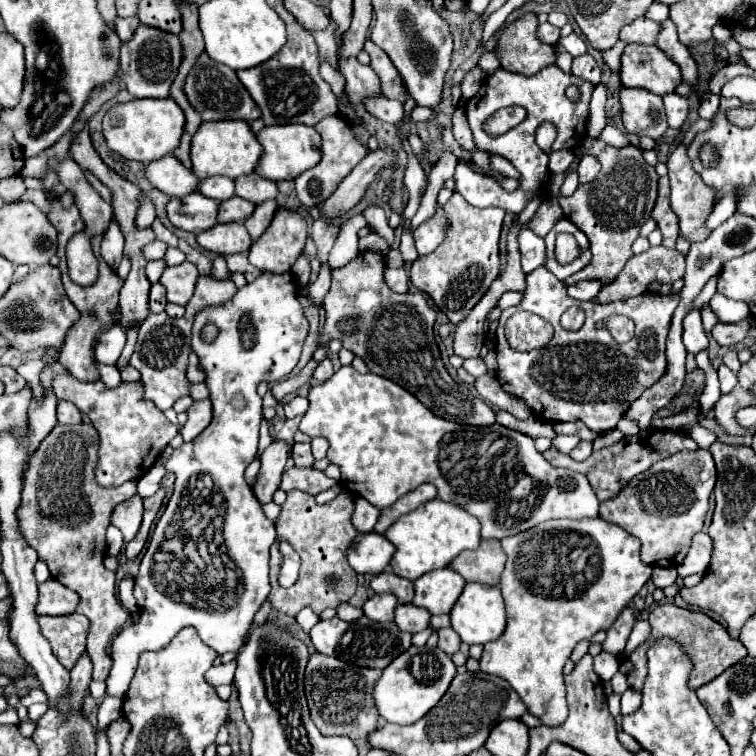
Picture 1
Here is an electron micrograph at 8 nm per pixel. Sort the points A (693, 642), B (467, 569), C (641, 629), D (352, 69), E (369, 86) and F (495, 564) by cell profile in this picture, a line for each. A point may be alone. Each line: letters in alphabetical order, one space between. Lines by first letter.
A
B F
C
D E

